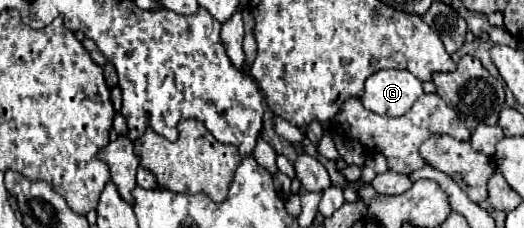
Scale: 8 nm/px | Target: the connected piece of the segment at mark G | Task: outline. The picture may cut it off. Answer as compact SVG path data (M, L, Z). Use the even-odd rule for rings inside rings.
M378 70L366 80L360 100L376 114L404 116L422 94L422 82L408 70Z

